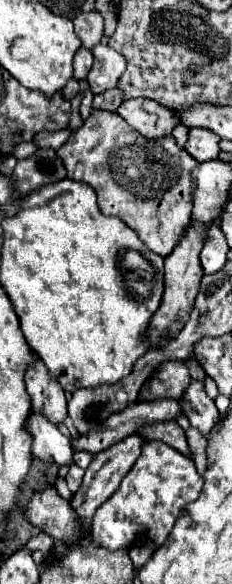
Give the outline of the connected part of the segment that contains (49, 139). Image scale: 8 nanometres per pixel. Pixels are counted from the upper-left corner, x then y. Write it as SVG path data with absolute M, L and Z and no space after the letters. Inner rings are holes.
M64 129L64 131L56 131L56 133L48 133L48 131L42 131L34 137L34 143L38 147L52 147L52 149L58 149L60 145L64 145L70 137L72 129Z

